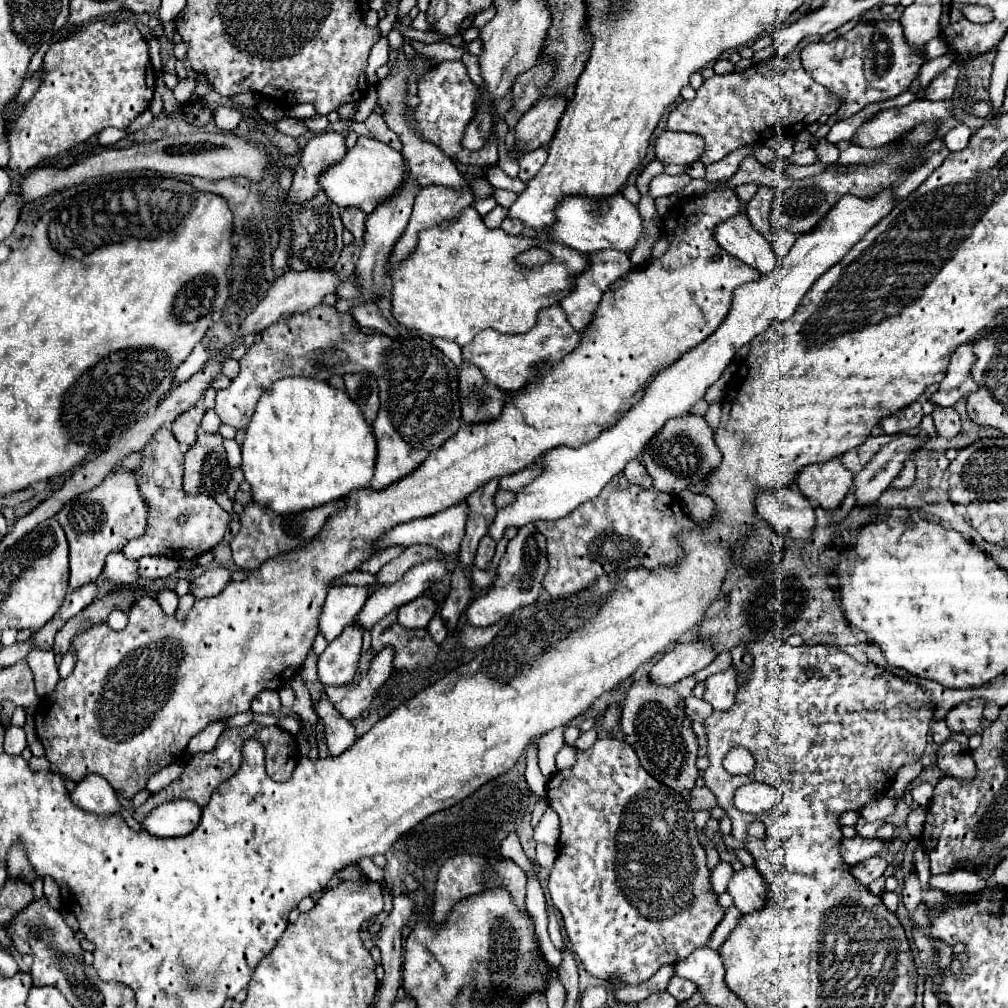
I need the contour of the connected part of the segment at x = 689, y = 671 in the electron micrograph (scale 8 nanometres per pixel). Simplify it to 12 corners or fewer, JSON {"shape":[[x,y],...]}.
{"shape":[[700,641],[676,643],[648,673],[658,687],[694,675],[716,651]]}

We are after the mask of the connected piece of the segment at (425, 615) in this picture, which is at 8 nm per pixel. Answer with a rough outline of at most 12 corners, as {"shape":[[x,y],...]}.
{"shape":[[422,595],[398,609],[406,629],[428,627],[438,611],[432,595]]}

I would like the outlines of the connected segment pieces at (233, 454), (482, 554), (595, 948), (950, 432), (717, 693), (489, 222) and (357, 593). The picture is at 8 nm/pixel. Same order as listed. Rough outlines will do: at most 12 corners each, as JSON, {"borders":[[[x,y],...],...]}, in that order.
{"borders":[[[226,439],[224,449],[228,453],[228,465],[238,469],[240,447],[234,439]],[[486,535],[476,553],[476,567],[488,569],[496,541]],[[612,735],[548,779],[574,955],[642,983],[724,911],[694,813]],[[934,405],[938,435],[954,437],[960,415],[954,407]],[[736,667],[710,675],[704,699],[718,711],[734,703]],[[496,207],[482,217],[484,225],[498,229],[508,209]],[[366,587],[328,591],[318,631],[332,643],[364,607]]]}

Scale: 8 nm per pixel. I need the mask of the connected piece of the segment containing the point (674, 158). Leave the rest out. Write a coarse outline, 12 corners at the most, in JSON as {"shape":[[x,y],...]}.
{"shape":[[664,131],[656,139],[662,163],[692,165],[704,153],[694,133]]}

